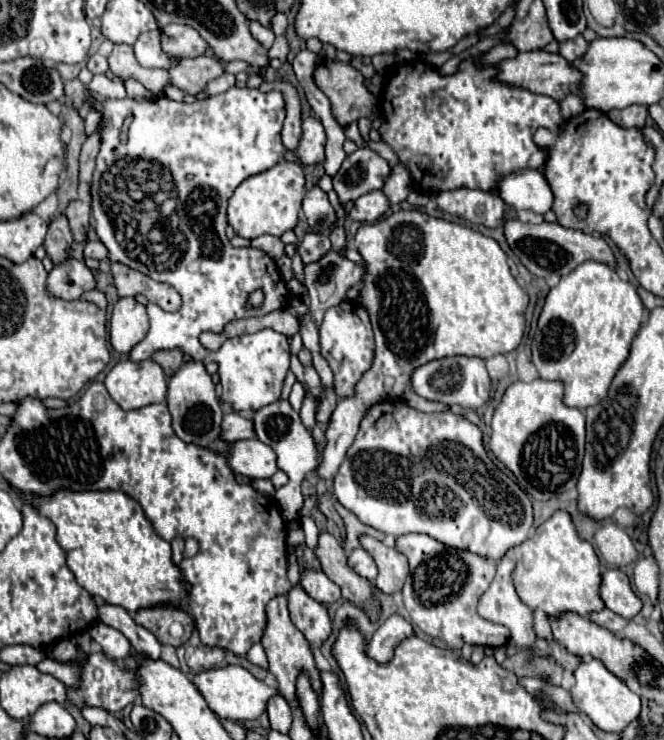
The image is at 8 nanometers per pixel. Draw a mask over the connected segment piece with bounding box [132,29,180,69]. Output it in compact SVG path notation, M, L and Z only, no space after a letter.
M152 29L150 33L142 33L142 37L138 37L138 41L132 45L132 49L134 49L134 55L142 67L170 69L170 65L176 65L180 59L170 57L162 51L158 33L160 33L160 29Z

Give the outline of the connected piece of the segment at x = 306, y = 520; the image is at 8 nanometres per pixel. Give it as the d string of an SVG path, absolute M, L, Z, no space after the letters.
M300 516L300 525L304 531L306 545L314 549L318 542L320 531L311 517Z

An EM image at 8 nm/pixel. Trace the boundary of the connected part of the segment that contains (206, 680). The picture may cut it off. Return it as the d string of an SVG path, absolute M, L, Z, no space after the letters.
M228 665L228 667L218 667L218 669L196 673L192 677L192 683L196 685L200 695L206 699L208 707L218 717L226 717L232 721L236 721L236 719L240 719L240 721L258 719L262 715L262 711L266 709L268 699L276 695L274 687L266 685L264 681L258 681L250 671L242 669L240 665Z

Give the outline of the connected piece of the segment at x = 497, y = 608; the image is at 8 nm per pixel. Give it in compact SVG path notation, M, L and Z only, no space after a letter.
M504 555L498 561L496 577L490 583L488 591L482 595L480 605L478 605L478 613L488 621L494 621L494 623L508 627L510 629L510 641L508 641L510 645L514 645L520 651L532 651L532 655L536 655L536 651L534 651L536 633L534 633L534 625L532 625L532 609L520 601L520 597L514 589L514 583L512 583L512 577L510 577L510 573L514 571L514 565L516 563L514 563L514 559L510 559L510 555Z

